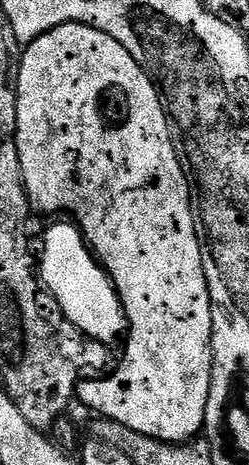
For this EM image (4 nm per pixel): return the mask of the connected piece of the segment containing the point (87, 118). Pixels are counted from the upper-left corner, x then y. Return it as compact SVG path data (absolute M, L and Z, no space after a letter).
M70 21L67 25L59 25L55 29L49 30L48 33L42 33L36 41L32 41L30 45L24 48L23 58L21 59L19 102L17 103L17 151L21 151L21 171L23 172L25 187L27 188L27 194L32 206L36 210L54 211L54 213L73 212L73 214L77 215L78 221L83 222L86 231L91 235L91 241L94 241L94 246L98 253L103 253L103 257L108 260L108 265L111 265L111 273L115 273L115 279L119 281L119 288L123 289L123 298L125 298L127 309L131 313L131 321L135 324L135 333L131 340L131 357L126 357L121 362L123 370L120 373L113 374L112 377L103 377L100 381L80 380L77 386L77 401L80 401L85 408L92 409L95 415L98 415L100 418L108 421L116 421L133 431L137 431L141 435L149 435L153 439L164 443L186 443L198 438L205 429L207 400L209 399L209 391L211 390L211 296L209 295L207 280L205 279L205 249L201 244L200 230L197 228L197 214L193 204L193 187L188 183L187 172L183 170L183 165L179 162L179 156L171 138L171 123L167 120L167 111L163 103L163 98L155 82L151 80L151 76L137 63L137 59L133 59L133 55L129 51L125 51L125 47L121 47L121 43L117 43L117 39L105 35L105 31L94 29L91 25L79 25L76 21Z

